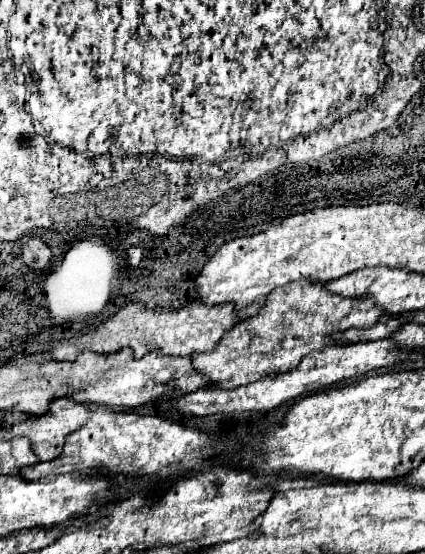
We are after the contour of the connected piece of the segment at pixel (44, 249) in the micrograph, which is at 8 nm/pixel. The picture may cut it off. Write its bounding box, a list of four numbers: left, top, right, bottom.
[22,237,52,269]

